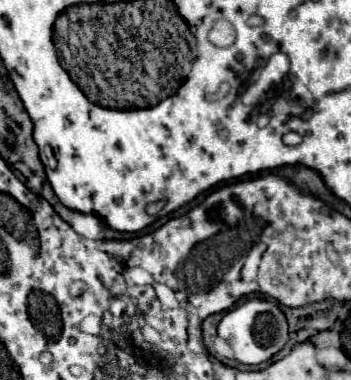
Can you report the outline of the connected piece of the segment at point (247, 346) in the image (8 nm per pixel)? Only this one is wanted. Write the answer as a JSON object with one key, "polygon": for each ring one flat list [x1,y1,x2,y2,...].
{"polygon":[[252,298,236,308,232,308,218,324,218,336,224,338,232,352,234,358,242,364,262,364,270,360,276,352,284,348,288,342,288,324,282,314,282,310,274,302,266,302,262,298]]}

